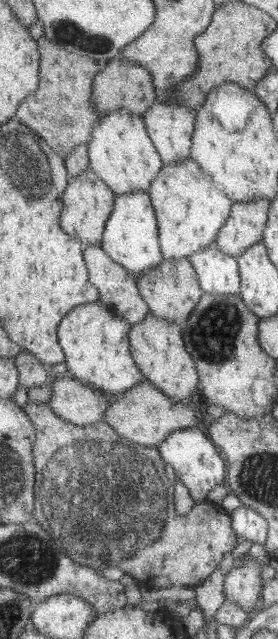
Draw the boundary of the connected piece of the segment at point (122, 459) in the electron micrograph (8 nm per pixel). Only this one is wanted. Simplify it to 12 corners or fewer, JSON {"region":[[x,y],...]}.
{"region":[[24,408],[36,515],[82,565],[199,586],[233,517],[156,445]]}

